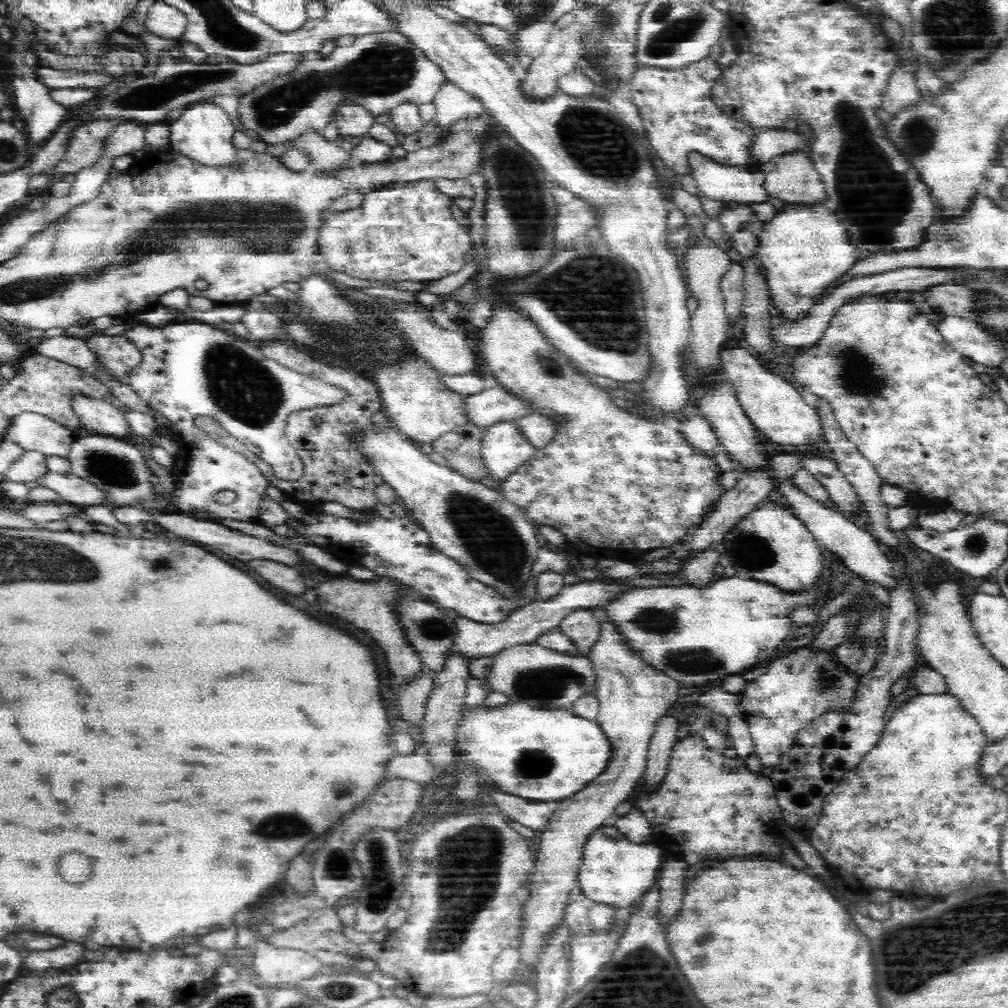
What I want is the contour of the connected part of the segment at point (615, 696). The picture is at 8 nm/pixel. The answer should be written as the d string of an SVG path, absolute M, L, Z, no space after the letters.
M609 626L602 627L599 641L592 648L589 659L597 674L594 695L599 702L599 715L596 724L600 733L604 734L604 740L608 741L608 762L604 770L582 790L557 802L546 828L537 834L535 863L531 883L527 884L530 896L522 907L522 936L517 944L520 962L513 977L515 982L532 970L544 932L552 930L552 926L564 919L568 894L578 888L577 867L582 863L580 856L585 842L615 817L614 809L618 804L631 800L647 768L652 724L677 700L678 689L682 686L677 680L644 664L640 657L632 657Z

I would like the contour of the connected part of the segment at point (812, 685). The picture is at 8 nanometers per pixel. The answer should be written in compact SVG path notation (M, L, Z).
M798 647L794 654L790 653L785 657L775 659L769 665L766 673L746 682L745 691L741 696L743 704L742 716L747 720L753 752L760 757L761 764L772 767L772 764L780 758L780 754L788 750L793 735L810 718L816 718L817 715L824 714L830 706L844 706L844 702L848 702L848 698L852 696L852 688L856 686L858 680L858 677L848 675L838 665L834 665L830 661L830 653L812 653L810 650L804 649L804 647Z

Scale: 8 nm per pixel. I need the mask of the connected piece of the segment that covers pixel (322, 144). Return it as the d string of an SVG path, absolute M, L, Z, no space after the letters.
M308 133L302 140L296 142L292 149L303 148L309 152L312 162L310 169L328 170L329 167L352 165L349 154L343 151L337 143L327 141L322 134L316 133L312 136L312 133Z

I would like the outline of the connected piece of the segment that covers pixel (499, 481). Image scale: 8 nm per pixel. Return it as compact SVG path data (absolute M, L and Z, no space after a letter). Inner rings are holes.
M510 421L482 430L479 441L480 461L487 476L485 483L495 489L501 488L535 452Z

